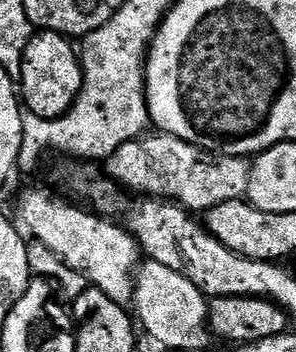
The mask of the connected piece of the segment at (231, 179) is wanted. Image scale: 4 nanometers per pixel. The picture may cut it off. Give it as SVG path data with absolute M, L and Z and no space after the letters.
M157 132L154 135L154 138L145 136L140 140L123 143L114 154L108 157L109 171L107 174L112 181L117 183L118 187L126 191L134 190L132 193L137 196L159 198L166 203L183 206L190 212L204 212L219 204L227 204L227 200L242 200L248 195L251 169L249 158L212 154L210 150L204 150L195 144L187 144L170 134Z

